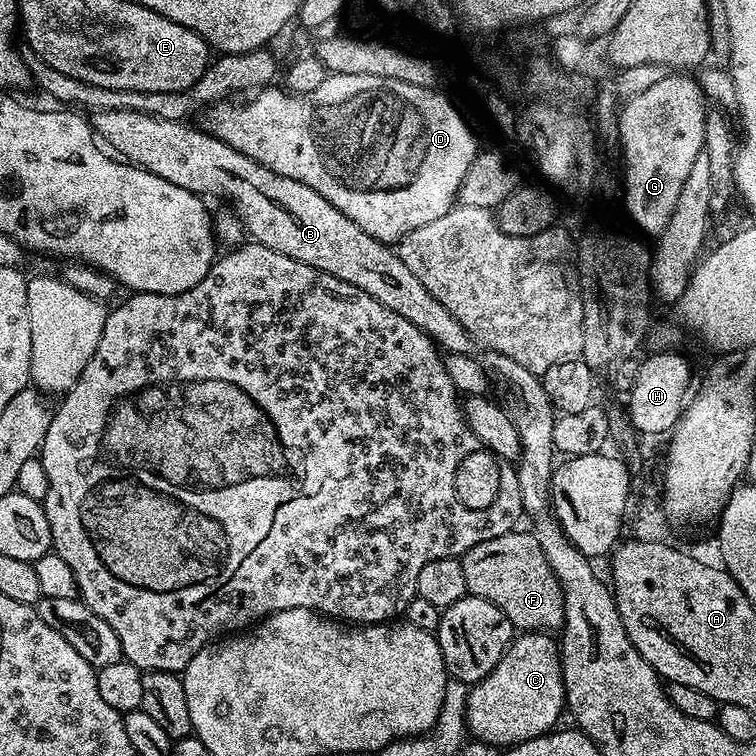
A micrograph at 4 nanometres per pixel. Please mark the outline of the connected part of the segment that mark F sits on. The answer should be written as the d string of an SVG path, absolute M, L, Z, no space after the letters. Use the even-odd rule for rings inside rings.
M513 530L490 538L464 553L459 561L460 576L464 579L467 595L494 602L494 606L510 618L513 629L521 633L563 629L564 596L544 558L540 543L531 531Z

